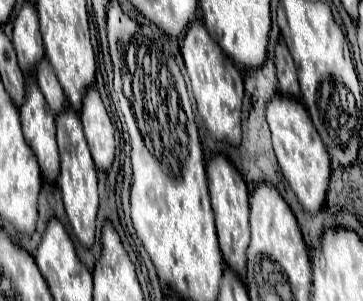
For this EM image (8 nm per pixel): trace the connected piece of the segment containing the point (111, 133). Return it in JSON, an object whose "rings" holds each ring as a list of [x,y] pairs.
{"rings":[[[95,88],[87,90],[85,94],[81,122],[97,170],[109,170],[115,154],[115,130],[103,106],[103,100]]]}

